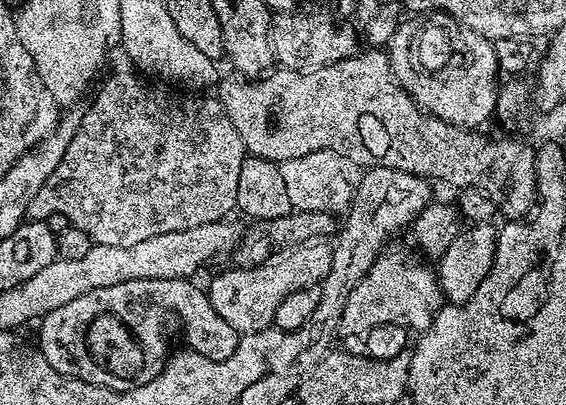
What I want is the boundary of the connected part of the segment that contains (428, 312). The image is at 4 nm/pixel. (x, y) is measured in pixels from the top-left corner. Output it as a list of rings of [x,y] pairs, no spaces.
[[[384,249],[361,284],[349,292],[345,312],[341,312],[340,335],[367,334],[374,326],[404,326],[414,332],[422,332],[431,327],[431,321],[445,302],[438,273],[432,267],[430,270],[427,267],[430,265],[418,253],[391,249]]]

